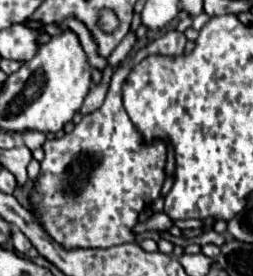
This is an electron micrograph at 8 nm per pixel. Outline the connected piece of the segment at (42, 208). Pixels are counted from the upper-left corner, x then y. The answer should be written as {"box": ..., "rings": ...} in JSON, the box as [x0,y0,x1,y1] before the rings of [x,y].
{"box":[32,29,184,249],"rings":[[[172,29],[134,51],[114,71],[104,105],[94,113],[84,115],[82,121],[64,137],[56,137],[54,141],[46,139],[42,145],[42,171],[32,193],[36,207],[34,215],[46,233],[66,249],[112,247],[134,241],[132,227],[138,223],[138,215],[160,197],[166,149],[164,143],[158,141],[152,145],[142,143],[122,105],[122,83],[126,81],[130,69],[142,61],[142,57],[154,53],[178,57],[184,55],[184,45],[184,33]]]}

